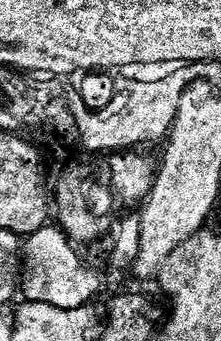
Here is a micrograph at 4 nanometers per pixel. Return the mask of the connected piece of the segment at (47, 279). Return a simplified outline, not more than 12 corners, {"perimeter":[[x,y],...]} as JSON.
{"perimeter":[[60,227],[21,248],[21,292],[68,310],[88,305],[101,278]]}

